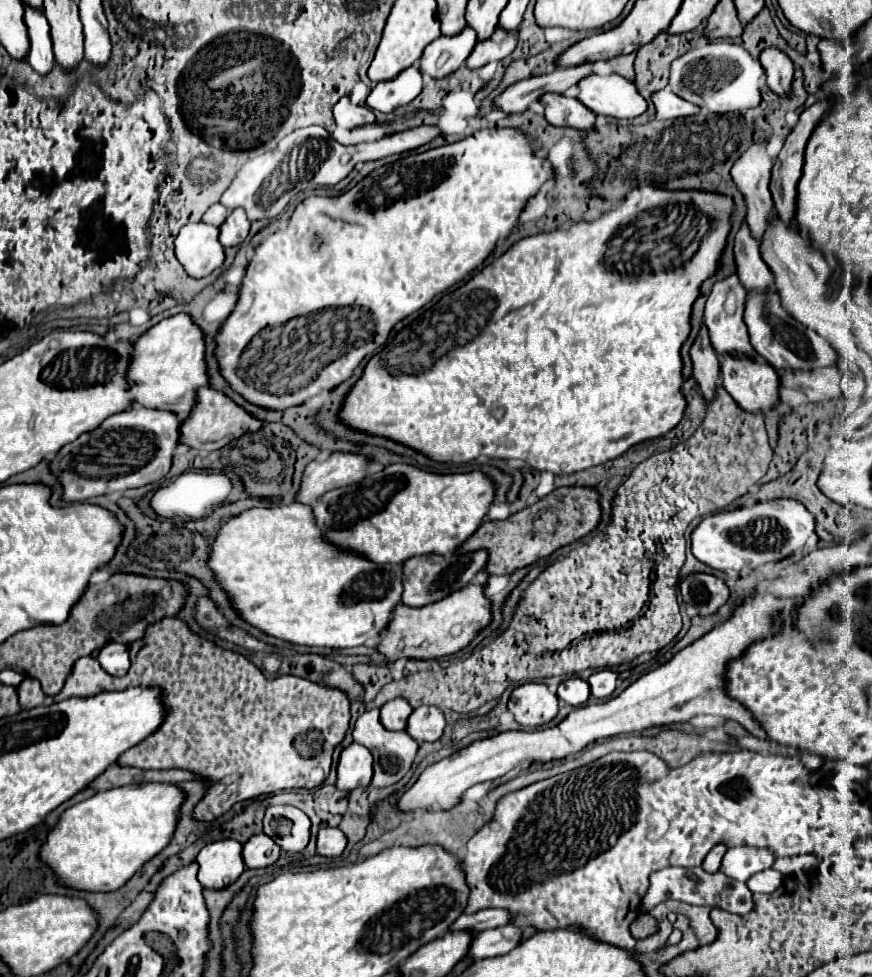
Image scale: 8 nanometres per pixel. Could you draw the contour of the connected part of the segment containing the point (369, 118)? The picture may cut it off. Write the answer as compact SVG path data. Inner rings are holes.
M340 98L340 102L334 106L334 120L336 120L336 114L338 114L340 126L342 126L342 128L348 128L348 130L366 126L366 124L374 124L374 114L372 114L372 110L362 108L362 106L354 106L354 104L352 104L350 100L346 100L346 98Z

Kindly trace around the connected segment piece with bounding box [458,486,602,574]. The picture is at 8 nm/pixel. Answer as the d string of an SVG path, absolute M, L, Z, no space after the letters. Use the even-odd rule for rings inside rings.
M562 486L552 490L548 496L540 498L536 504L528 506L522 512L512 514L508 520L484 520L482 526L474 532L474 536L468 538L468 542L464 542L462 550L458 552L470 552L470 550L478 550L478 548L488 548L490 550L490 574L506 574L506 572L514 572L516 568L528 566L540 558L550 556L552 552L556 552L562 546L568 546L580 538L584 538L588 532L596 530L596 526L602 520L602 506L600 506L600 494L594 486Z

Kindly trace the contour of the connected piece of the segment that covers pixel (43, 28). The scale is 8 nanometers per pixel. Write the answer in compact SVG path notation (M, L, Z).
M26 6L24 18L26 18L28 34L30 34L28 64L30 64L40 76L46 76L46 74L54 68L50 26L48 26L42 10L28 10L28 6Z

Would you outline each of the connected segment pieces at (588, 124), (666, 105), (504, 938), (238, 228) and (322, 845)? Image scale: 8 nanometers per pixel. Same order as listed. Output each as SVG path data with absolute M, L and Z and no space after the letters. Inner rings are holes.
M542 94L540 104L544 106L544 116L552 126L566 126L578 130L594 128L596 114L590 112L574 98L566 98L564 94Z
M668 88L654 92L652 104L656 108L656 118L680 118L680 116L692 116L698 112L698 106L682 100Z
M514 924L486 930L486 932L480 932L474 936L468 956L472 956L472 958L502 956L502 954L510 952L514 946L518 946L520 940L522 940L522 930Z
M236 208L230 212L230 216L220 226L220 244L222 246L238 246L248 236L250 222L246 218L246 212L242 208Z
M320 828L318 832L318 854L340 856L346 848L346 836L340 828Z

